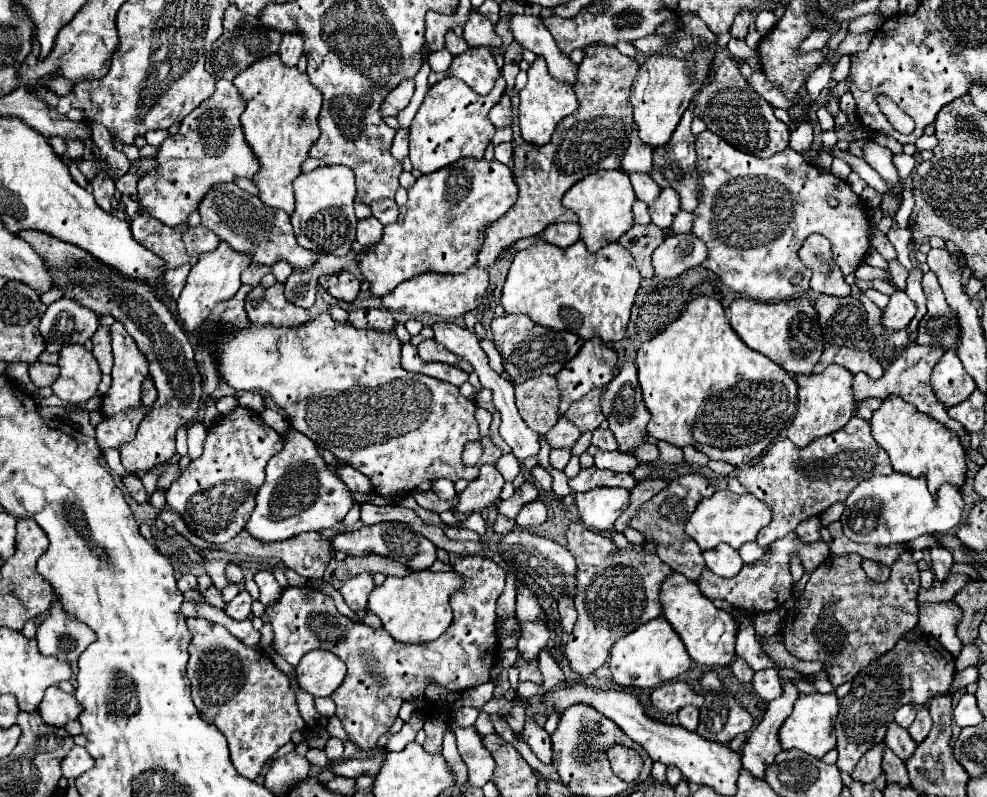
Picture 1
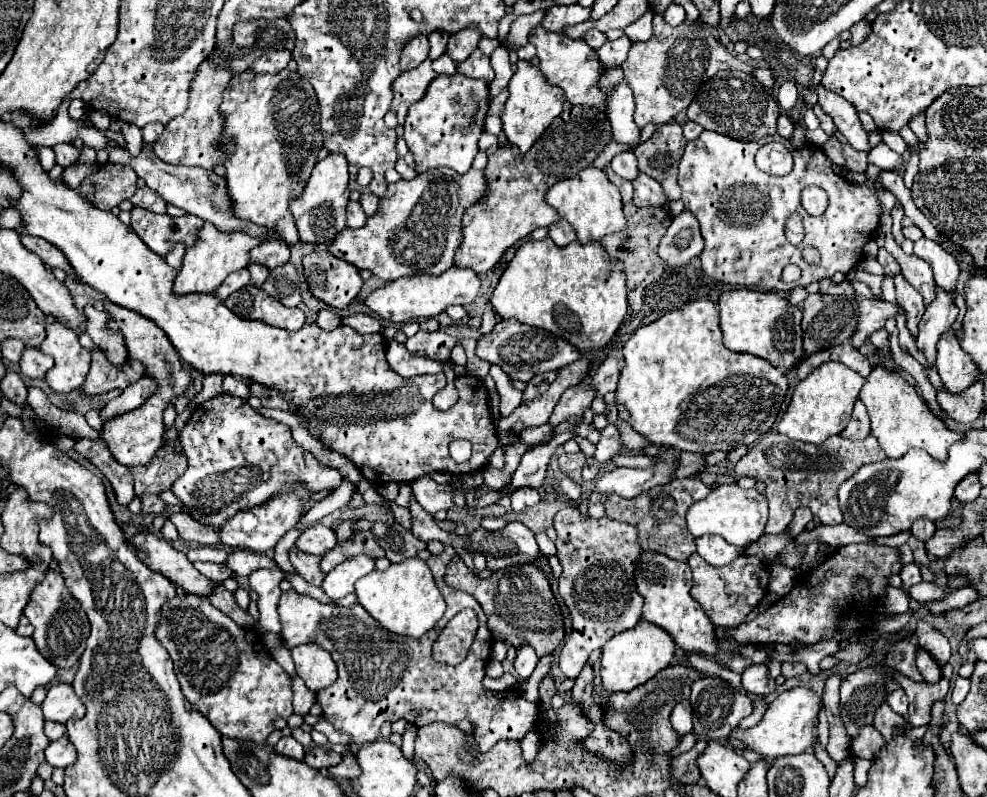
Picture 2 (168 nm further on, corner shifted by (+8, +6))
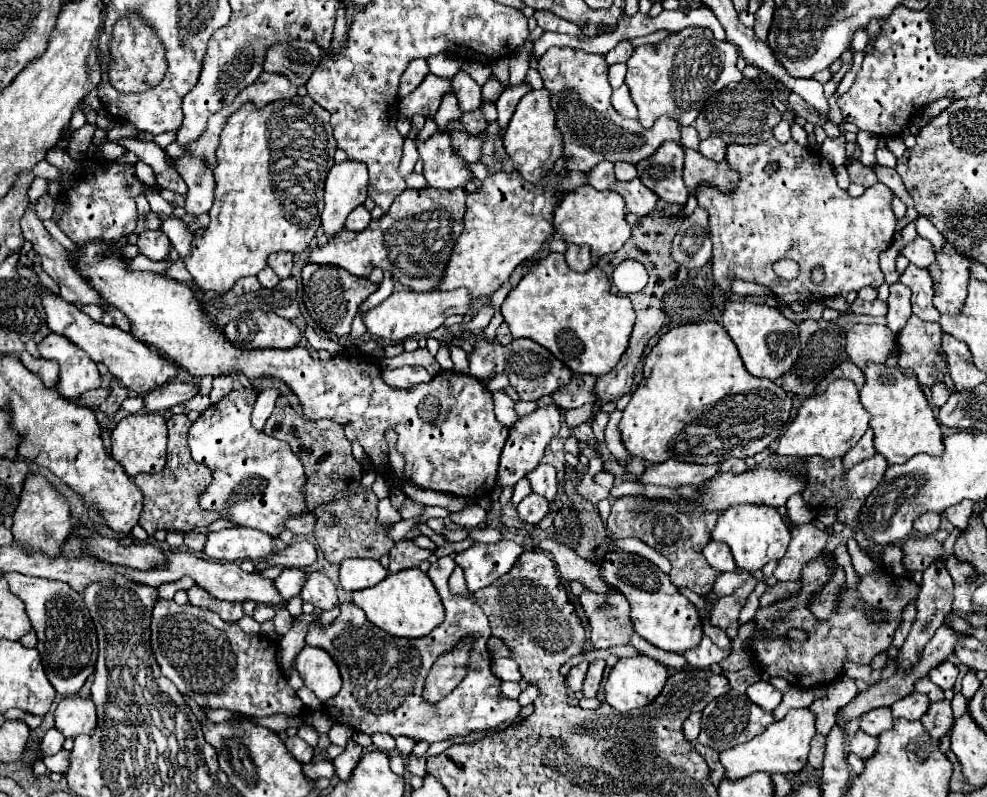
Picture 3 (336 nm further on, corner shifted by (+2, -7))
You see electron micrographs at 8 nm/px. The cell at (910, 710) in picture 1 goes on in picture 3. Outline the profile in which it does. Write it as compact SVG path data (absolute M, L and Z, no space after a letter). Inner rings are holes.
M911 693L911 695L907 695L907 699L901 699L895 705L891 705L893 717L905 717L909 721L921 719L921 715L927 711L927 707L929 707L929 699L923 693Z

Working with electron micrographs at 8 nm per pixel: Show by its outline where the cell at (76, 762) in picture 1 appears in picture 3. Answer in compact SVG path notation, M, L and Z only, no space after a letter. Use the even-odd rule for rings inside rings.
M61 749L57 755L51 755L51 757L43 757L43 763L45 763L47 771L65 773L65 771L69 769L69 751Z

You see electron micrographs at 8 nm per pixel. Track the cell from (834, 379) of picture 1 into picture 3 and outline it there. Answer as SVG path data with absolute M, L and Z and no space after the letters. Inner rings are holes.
M847 379L833 381L823 395L809 397L801 405L797 417L779 439L777 453L787 457L843 457L865 435L865 431L869 429L869 419L871 415L867 415L867 411L863 409L855 383Z

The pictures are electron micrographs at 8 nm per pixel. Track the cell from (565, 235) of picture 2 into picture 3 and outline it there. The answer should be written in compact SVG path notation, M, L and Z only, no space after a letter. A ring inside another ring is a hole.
M569 245L565 257L567 257L569 267L575 269L575 271L587 271L587 269L593 267L589 247L583 247L583 245Z

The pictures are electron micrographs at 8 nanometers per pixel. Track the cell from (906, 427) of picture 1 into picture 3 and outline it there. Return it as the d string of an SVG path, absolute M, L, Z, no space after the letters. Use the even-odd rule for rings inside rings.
M867 363L863 369L865 385L859 391L863 407L871 413L871 429L875 437L875 451L887 459L889 465L905 463L917 453L939 455L943 453L941 429L933 411L915 379L899 367L887 367L877 363Z

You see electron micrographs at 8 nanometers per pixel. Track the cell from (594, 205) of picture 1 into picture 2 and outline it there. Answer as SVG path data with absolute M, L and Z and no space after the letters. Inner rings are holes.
M593 166L581 170L573 178L561 180L555 186L551 186L545 200L559 212L561 218L565 218L575 228L581 244L587 244L589 240L601 240L607 234L615 234L623 230L625 226L623 202L621 202L621 194L617 186L605 178L603 170Z

